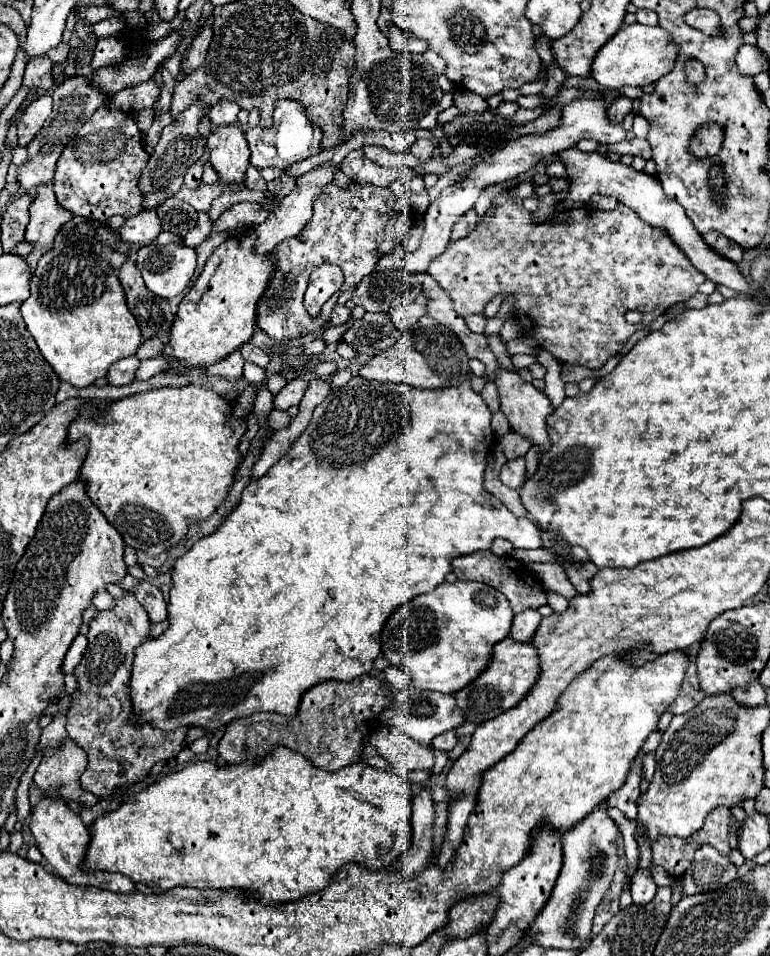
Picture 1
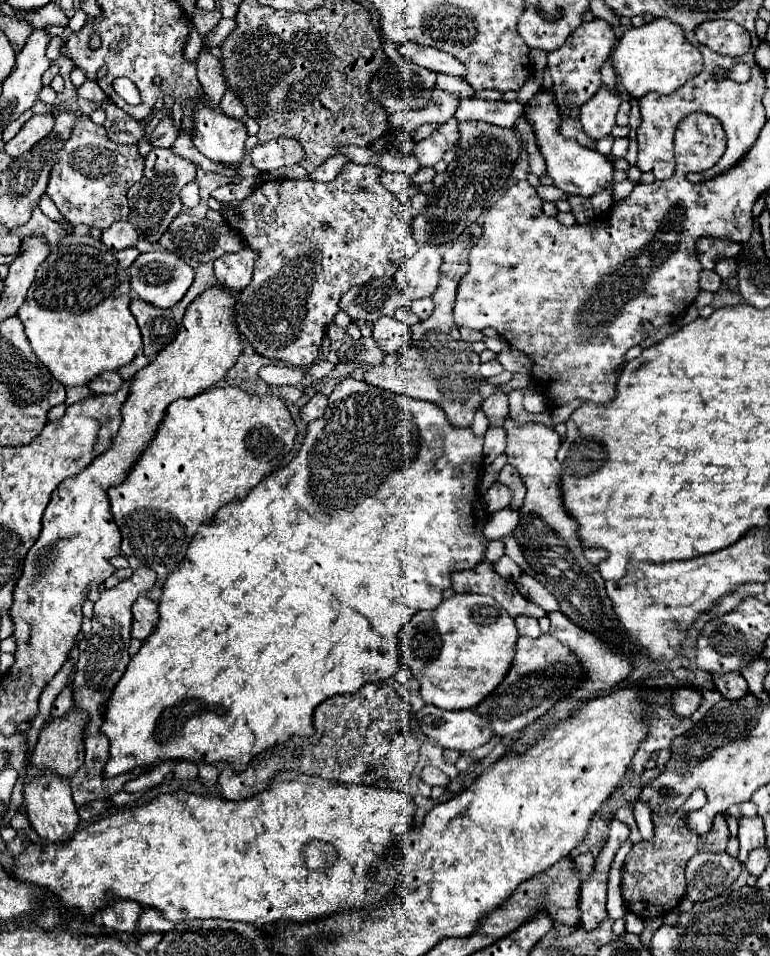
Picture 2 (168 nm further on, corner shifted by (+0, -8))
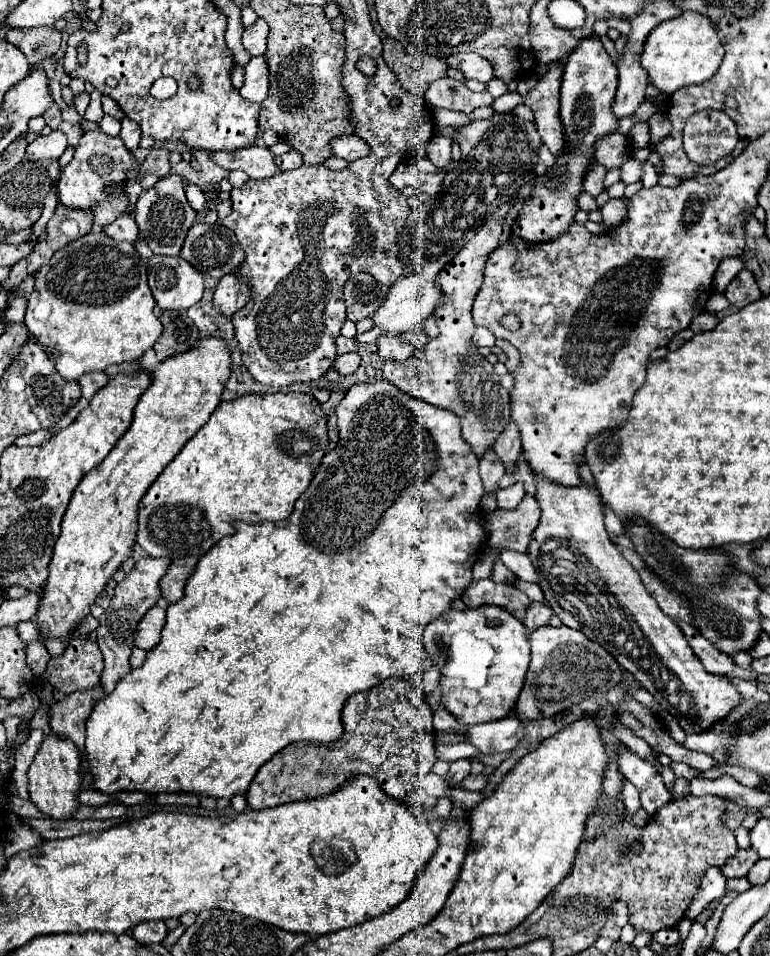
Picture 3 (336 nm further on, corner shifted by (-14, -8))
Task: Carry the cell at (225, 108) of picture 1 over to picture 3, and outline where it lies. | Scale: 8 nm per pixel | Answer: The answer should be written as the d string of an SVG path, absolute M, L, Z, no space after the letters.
M253 57L245 65L245 81L239 93L245 101L261 103L267 97L267 89L269 89L269 73L265 65L265 57Z

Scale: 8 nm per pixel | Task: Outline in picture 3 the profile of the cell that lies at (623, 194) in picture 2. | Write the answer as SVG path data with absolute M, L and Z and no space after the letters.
M625 197L609 199L609 201L605 203L605 207L601 209L603 223L607 225L607 229L619 227L619 225L627 219L627 209L629 209L629 199L625 199Z

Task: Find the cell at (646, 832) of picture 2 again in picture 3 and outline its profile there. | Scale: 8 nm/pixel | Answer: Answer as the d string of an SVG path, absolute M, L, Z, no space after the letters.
M623 751L619 757L619 769L627 781L631 781L641 795L641 805L649 815L655 815L669 799L671 793L659 779L659 773L647 761L631 751Z

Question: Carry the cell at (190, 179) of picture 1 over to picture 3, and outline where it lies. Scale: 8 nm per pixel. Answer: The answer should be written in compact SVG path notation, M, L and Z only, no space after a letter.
M187 183L187 185L185 185L185 195L187 195L189 205L191 205L195 211L205 209L205 195L203 195L203 191L201 191L197 185Z

